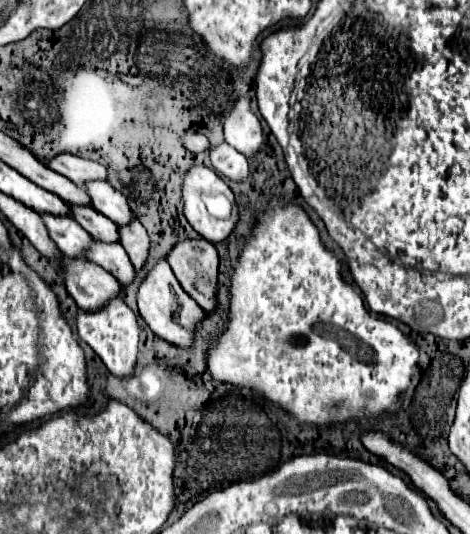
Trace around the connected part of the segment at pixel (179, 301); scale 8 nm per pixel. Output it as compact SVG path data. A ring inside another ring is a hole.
M164 258L158 260L152 266L152 270L146 274L142 284L138 286L136 300L138 300L140 316L144 318L144 322L152 328L152 332L156 336L164 338L166 342L170 342L174 346L182 346L182 348L192 346L194 326L204 318L204 310L182 290L182 286L178 284L170 264Z

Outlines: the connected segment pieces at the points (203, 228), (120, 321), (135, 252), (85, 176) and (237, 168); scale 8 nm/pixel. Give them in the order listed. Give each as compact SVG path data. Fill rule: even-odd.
M194 164L186 172L186 178L182 182L182 200L184 200L184 216L190 222L190 226L212 244L226 240L234 224L238 222L238 208L232 190L214 170L202 164Z
M110 298L102 308L94 312L78 310L76 314L76 326L78 336L90 344L90 348L102 358L106 368L116 376L130 376L137 361L140 327L137 316L126 306L122 298Z
M134 218L134 222L130 222L126 226L118 226L118 234L120 234L120 244L124 246L126 254L130 256L132 266L136 270L142 268L142 264L146 262L146 256L148 256L148 248L150 248L150 240L148 240L144 226L138 222L138 218Z
M58 154L48 162L48 168L70 178L78 186L80 182L84 184L88 180L106 180L106 168L102 164L74 154Z
M222 142L216 146L210 146L210 160L212 166L222 172L226 178L240 182L248 178L248 160L244 154L240 154L238 150L234 150L230 144Z

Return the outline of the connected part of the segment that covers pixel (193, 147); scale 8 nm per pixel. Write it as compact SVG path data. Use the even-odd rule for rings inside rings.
M186 132L186 134L182 136L182 144L184 144L190 152L194 152L194 154L204 152L204 150L208 150L208 146L210 146L208 138L206 138L204 134L200 134L200 132Z

